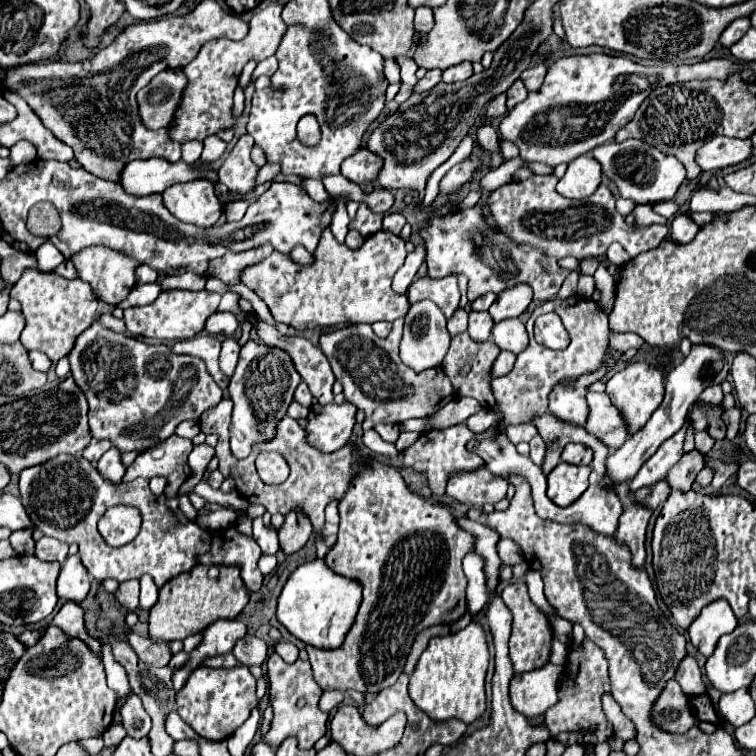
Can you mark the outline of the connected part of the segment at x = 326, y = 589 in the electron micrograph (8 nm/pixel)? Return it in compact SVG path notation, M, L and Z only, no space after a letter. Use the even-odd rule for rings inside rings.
M323 559L299 565L287 579L279 601L277 619L297 639L319 649L337 649L351 629L361 605L361 585L333 573Z

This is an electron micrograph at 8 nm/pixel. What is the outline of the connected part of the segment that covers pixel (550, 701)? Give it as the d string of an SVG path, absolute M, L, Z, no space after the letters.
M553 663L511 679L511 705L525 717L543 715L557 701L563 667Z

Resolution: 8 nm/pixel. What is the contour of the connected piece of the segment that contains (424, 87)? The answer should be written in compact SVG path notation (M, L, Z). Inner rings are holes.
M431 69L431 71L427 71L425 73L425 77L417 83L417 87L415 87L415 93L423 93L423 91L429 91L429 89L433 89L439 81L441 81L441 69Z

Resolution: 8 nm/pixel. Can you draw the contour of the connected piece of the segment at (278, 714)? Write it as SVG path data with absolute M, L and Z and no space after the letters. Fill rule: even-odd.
M273 653L267 659L267 679L269 679L269 695L271 695L271 707L275 717L263 741L267 741L273 749L277 749L283 739L297 737L301 749L311 749L315 741L327 733L329 713L319 709L319 697L323 691L313 679L309 661L297 659L295 663L289 665L277 653Z

